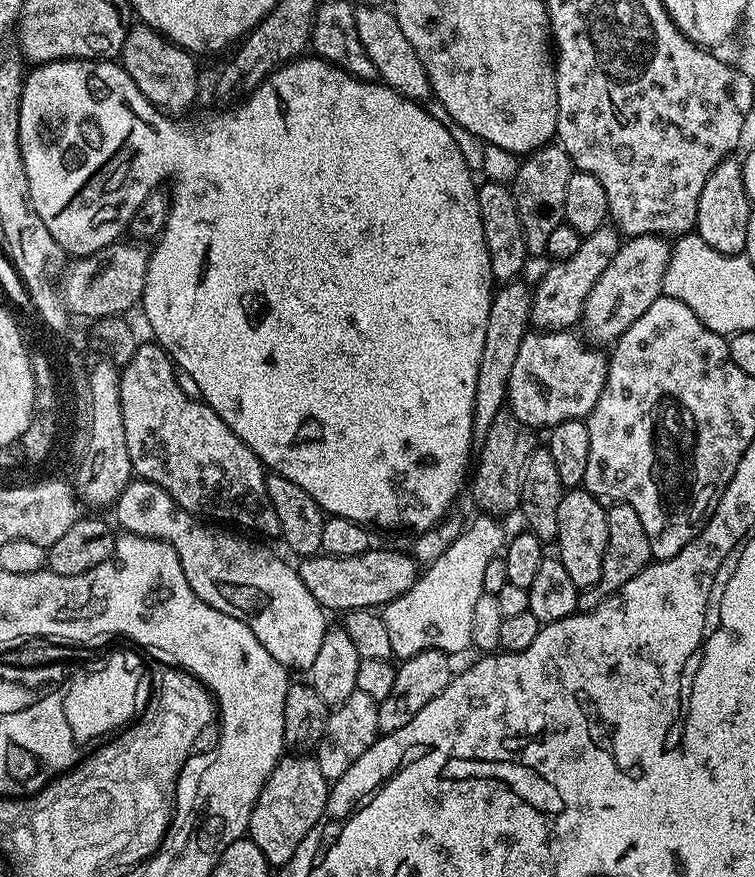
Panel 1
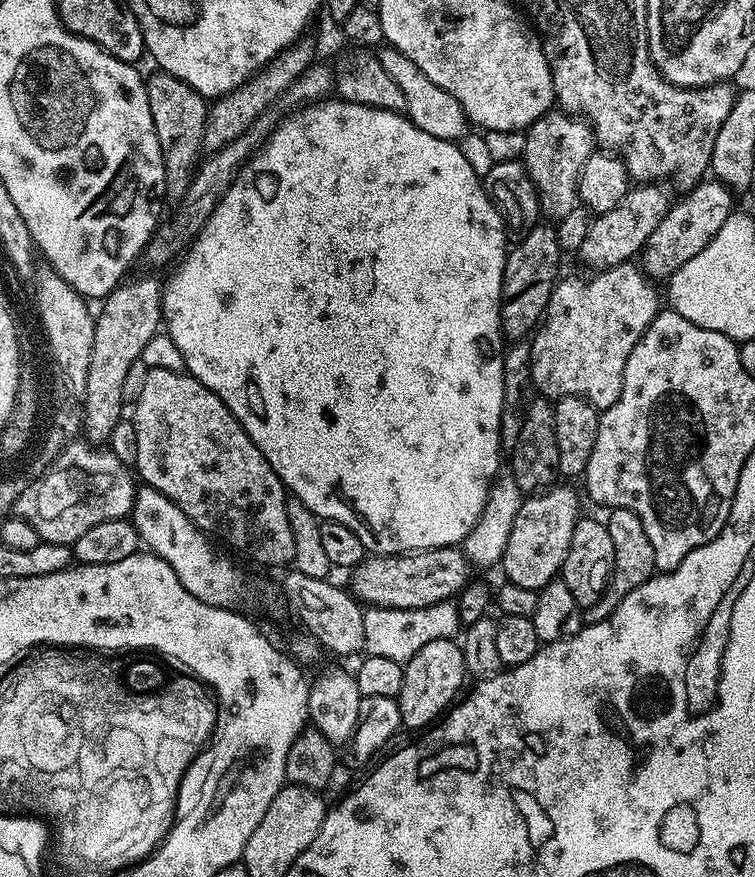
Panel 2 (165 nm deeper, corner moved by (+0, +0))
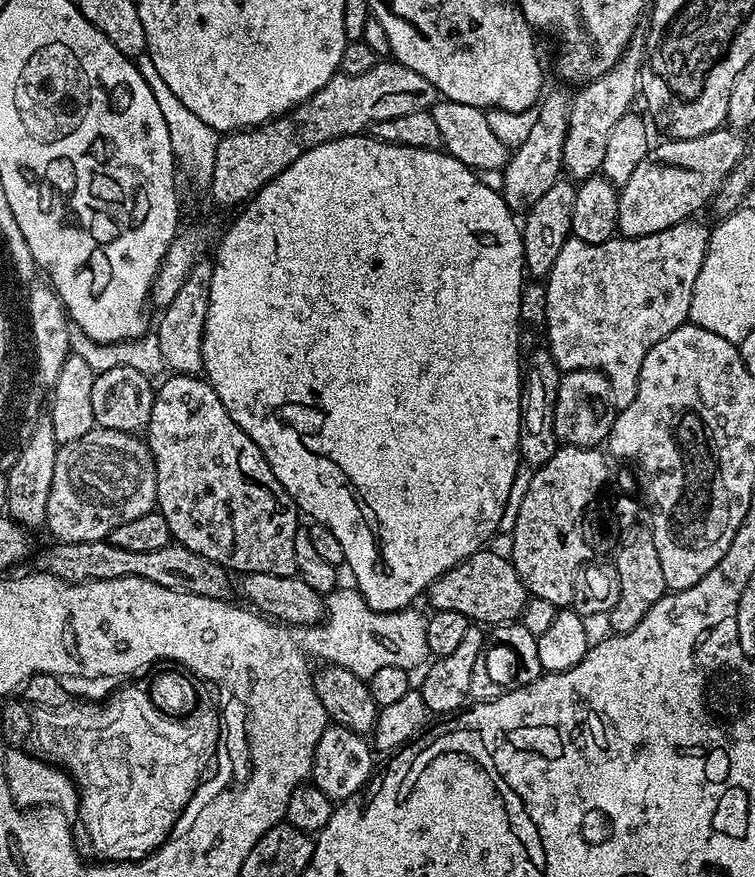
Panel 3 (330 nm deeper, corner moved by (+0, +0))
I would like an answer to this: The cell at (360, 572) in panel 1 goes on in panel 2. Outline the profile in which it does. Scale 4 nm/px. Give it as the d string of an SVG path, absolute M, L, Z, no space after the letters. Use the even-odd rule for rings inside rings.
M459 547L431 548L403 556L369 555L351 573L350 591L361 605L373 608L429 608L451 601L468 585L474 571Z

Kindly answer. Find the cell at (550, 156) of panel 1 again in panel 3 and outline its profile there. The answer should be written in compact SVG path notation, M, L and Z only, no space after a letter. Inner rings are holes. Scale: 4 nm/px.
M643 35L633 36L632 41L619 63L612 71L602 74L597 80L587 81L584 88L577 96L573 95L568 109L568 129L566 130L566 142L562 146L562 158L564 159L563 171L567 173L573 181L579 182L597 175L602 166L602 158L606 158L606 141L610 139L610 129L618 123L618 118L622 118L633 107L632 99L638 96L638 81L642 71L642 65L646 60L646 40Z

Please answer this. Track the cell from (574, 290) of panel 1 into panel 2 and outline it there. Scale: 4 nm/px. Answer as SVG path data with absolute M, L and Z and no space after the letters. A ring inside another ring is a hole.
M660 182L637 183L629 187L626 198L622 198L622 202L618 202L614 210L593 219L580 251L580 258L590 266L589 269L599 270L626 264L643 253L645 242L650 238L650 234L654 234L658 222L666 218L674 203L674 196L664 187Z

